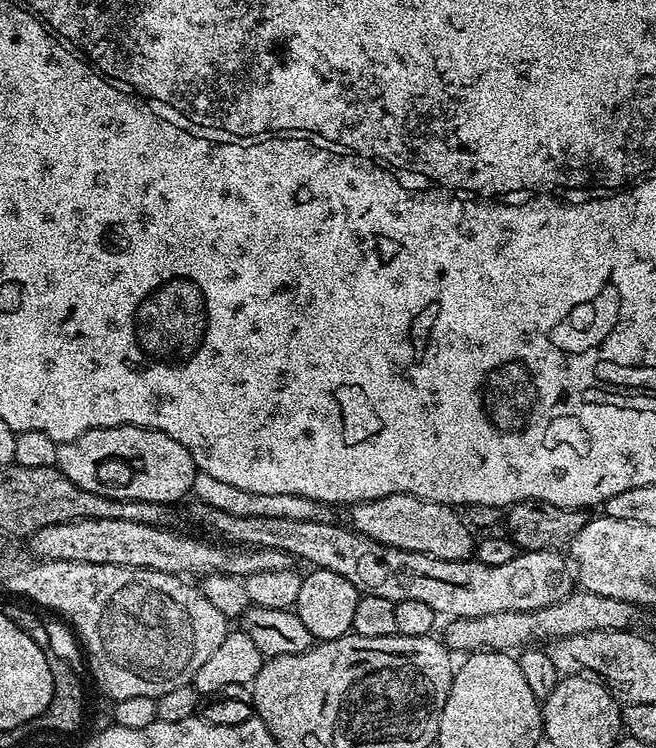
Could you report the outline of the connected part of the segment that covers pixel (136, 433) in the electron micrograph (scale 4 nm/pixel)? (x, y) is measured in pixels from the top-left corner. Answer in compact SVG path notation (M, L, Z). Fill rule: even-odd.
M123 424L113 428L86 430L73 440L56 445L55 467L60 469L74 486L115 500L141 500L175 505L192 492L197 466L190 450L182 442L174 442L165 432Z

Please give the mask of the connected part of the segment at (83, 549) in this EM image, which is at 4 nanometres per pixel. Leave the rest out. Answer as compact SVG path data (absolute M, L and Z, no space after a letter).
M72 520L68 524L46 526L30 537L32 552L37 561L57 560L79 564L109 564L110 566L134 566L159 572L185 574L184 572L225 572L231 576L245 577L262 574L266 570L292 568L293 557L282 550L253 548L227 552L219 543L207 544L192 536L179 536L176 530L142 526L142 522L118 522L117 520Z

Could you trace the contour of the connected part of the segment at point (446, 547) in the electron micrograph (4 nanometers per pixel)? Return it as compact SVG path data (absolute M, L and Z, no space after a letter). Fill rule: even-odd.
M390 494L386 498L378 498L365 504L351 505L350 512L352 512L351 527L360 535L379 544L385 544L398 550L410 550L418 554L426 554L430 558L438 558L439 560L467 560L473 555L473 533L470 531L469 525L462 519L461 513L460 516L456 513L459 511L453 505L435 504L429 500L423 500L417 496L407 496L406 494Z

